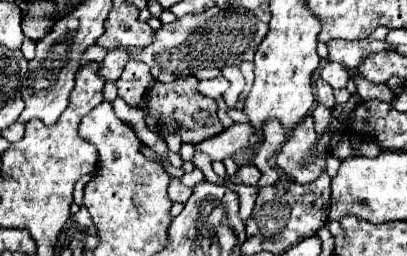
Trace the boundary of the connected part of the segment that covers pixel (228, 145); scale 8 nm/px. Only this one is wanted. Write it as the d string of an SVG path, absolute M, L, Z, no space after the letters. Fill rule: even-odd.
M234 125L230 129L224 129L224 133L196 145L196 151L208 153L212 161L222 161L240 149L248 149L248 145L258 145L260 141L262 137L256 137L250 125Z

